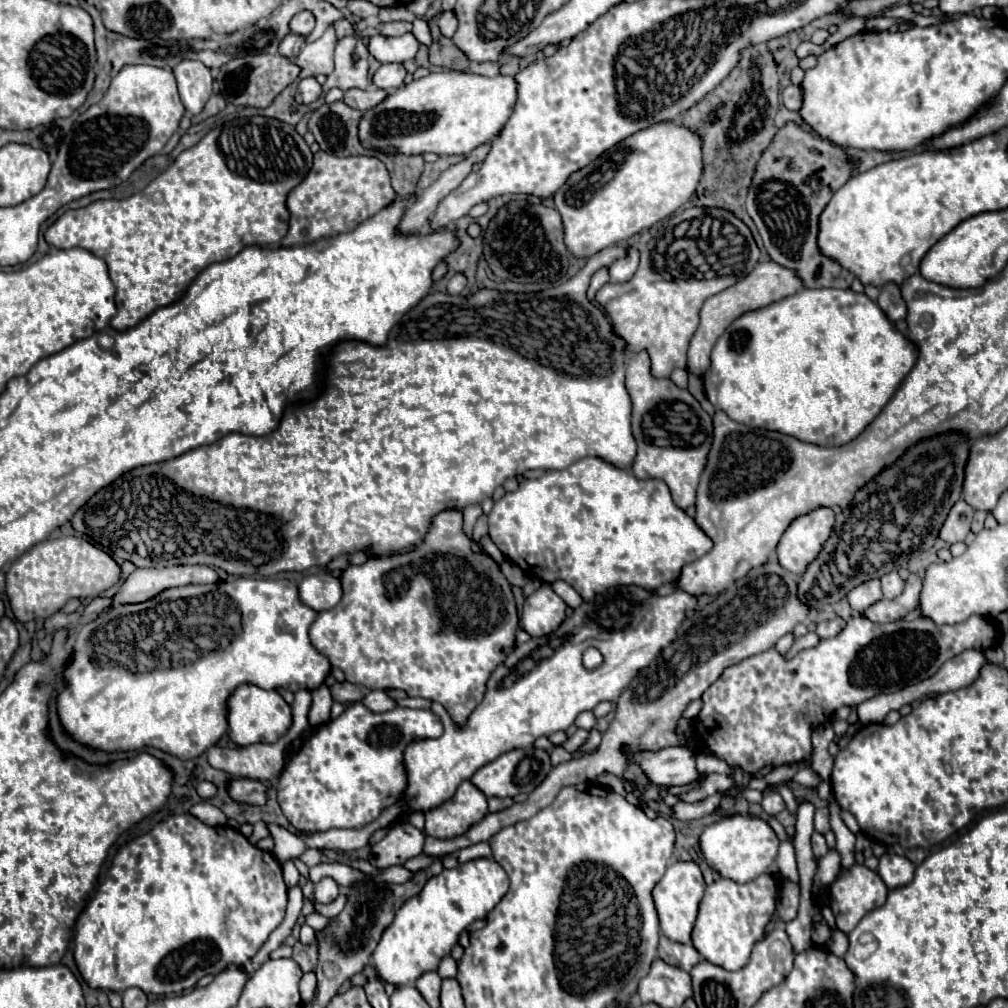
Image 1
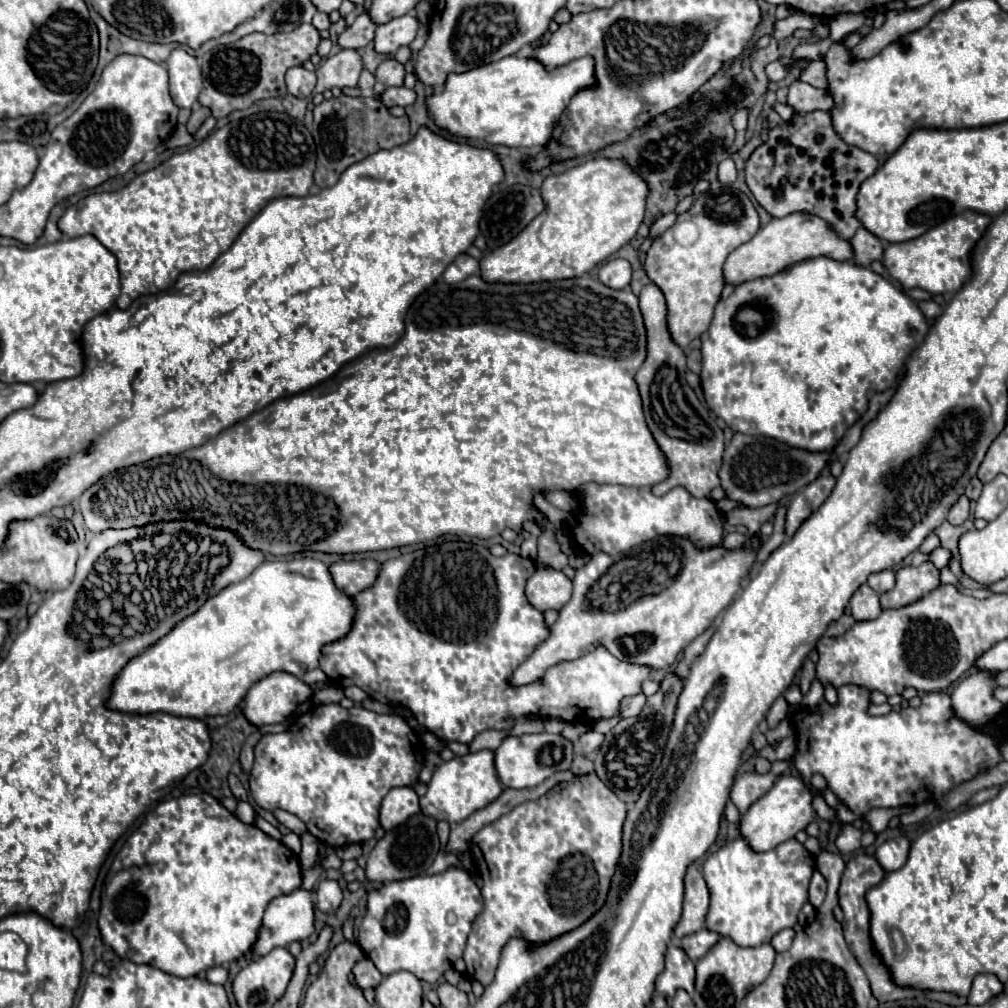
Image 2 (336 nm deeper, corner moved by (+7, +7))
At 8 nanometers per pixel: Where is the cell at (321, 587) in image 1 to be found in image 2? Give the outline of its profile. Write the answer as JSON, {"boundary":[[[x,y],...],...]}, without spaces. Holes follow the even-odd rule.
{"boundary":[[[353,560],[353,562],[337,562],[329,566],[329,574],[335,586],[347,596],[355,596],[357,592],[369,588],[377,578],[379,564],[375,560]]]}

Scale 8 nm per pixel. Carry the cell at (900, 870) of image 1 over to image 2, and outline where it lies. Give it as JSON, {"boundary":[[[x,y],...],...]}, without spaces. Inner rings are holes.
{"boundary":[[[905,836],[883,842],[875,852],[875,858],[885,872],[899,870],[905,864],[907,856],[909,856],[909,840]]]}

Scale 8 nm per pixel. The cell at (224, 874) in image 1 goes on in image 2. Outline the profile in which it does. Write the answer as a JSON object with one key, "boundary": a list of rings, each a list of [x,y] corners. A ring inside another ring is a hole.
{"boundary":[[[189,794],[159,802],[129,836],[115,866],[121,870],[107,882],[101,898],[99,932],[103,942],[123,960],[147,964],[179,978],[197,976],[213,966],[241,958],[257,938],[267,904],[277,896],[291,894],[301,884],[297,854],[293,854],[291,870],[291,850],[285,844],[279,842],[277,846],[277,840],[257,826],[243,824],[209,794]]]}

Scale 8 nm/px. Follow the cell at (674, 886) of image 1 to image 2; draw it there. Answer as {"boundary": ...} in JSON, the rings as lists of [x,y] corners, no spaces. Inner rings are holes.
{"boundary":[[[691,864],[685,876],[685,902],[681,920],[675,926],[675,936],[687,936],[705,928],[705,916],[709,908],[709,890],[703,880],[701,870]]]}

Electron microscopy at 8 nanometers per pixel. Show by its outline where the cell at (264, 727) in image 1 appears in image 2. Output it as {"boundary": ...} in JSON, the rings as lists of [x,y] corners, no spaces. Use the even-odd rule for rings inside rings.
{"boundary":[[[273,672],[247,692],[243,714],[257,728],[281,724],[307,698],[311,698],[311,688],[303,680],[287,672]]]}

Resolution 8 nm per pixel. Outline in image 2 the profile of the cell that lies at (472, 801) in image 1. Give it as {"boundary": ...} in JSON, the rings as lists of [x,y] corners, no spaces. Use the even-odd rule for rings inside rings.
{"boundary":[[[481,750],[475,754],[455,756],[435,768],[431,782],[427,784],[427,794],[421,798],[421,812],[449,824],[459,824],[475,810],[485,808],[501,794],[501,784],[493,768],[493,752]]]}

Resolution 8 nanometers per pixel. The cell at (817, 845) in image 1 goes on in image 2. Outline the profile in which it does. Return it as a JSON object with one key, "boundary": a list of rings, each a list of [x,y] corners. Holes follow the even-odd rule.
{"boundary":[[[815,872],[813,878],[811,878],[811,884],[809,884],[809,902],[815,908],[819,908],[823,904],[823,900],[825,900],[825,892],[827,892],[825,878],[819,872]]]}

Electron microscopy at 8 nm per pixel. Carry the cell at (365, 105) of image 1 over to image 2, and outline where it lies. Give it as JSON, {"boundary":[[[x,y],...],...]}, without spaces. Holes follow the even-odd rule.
{"boundary":[[[391,86],[391,88],[385,88],[385,92],[381,92],[381,96],[379,96],[381,104],[387,106],[387,108],[393,108],[393,106],[405,108],[405,106],[413,104],[415,98],[417,98],[415,92],[409,90],[409,88],[405,88],[405,86]]]}

